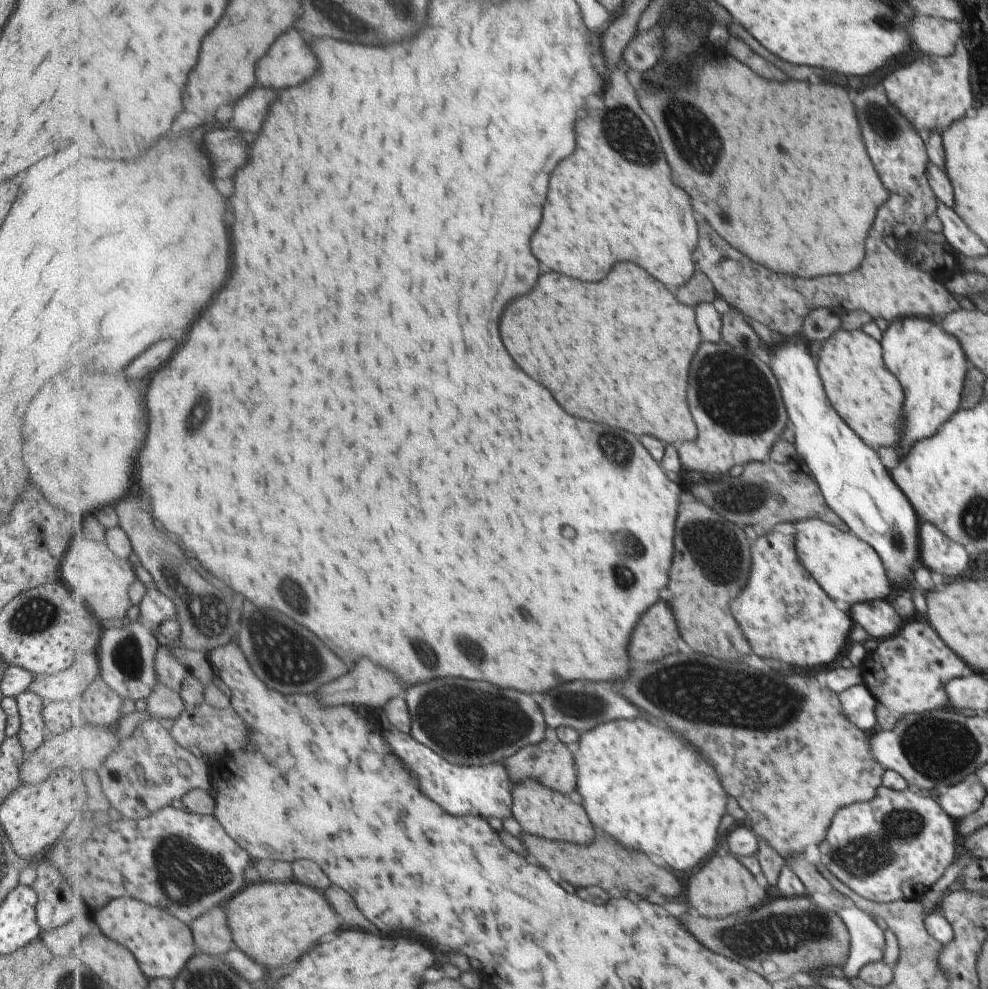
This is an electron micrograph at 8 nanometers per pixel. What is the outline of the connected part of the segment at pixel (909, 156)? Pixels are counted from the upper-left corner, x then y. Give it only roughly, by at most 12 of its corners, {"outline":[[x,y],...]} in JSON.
{"outline":[[883,92],[853,98],[892,195],[875,234],[923,233],[938,205],[924,136]]}

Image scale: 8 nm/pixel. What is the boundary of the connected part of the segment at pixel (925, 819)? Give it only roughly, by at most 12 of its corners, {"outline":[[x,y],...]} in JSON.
{"outline":[[881,785],[832,817],[821,864],[875,903],[953,862],[931,798]]}

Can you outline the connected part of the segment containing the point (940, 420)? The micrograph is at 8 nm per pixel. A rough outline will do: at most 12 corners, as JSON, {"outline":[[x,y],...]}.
{"outline":[[893,319],[885,366],[905,388],[907,454],[959,410],[969,362],[938,322]]}

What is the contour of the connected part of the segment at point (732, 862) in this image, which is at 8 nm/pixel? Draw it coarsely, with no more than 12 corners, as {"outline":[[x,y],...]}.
{"outline":[[733,854],[691,876],[689,898],[722,919],[755,908],[765,890]]}

